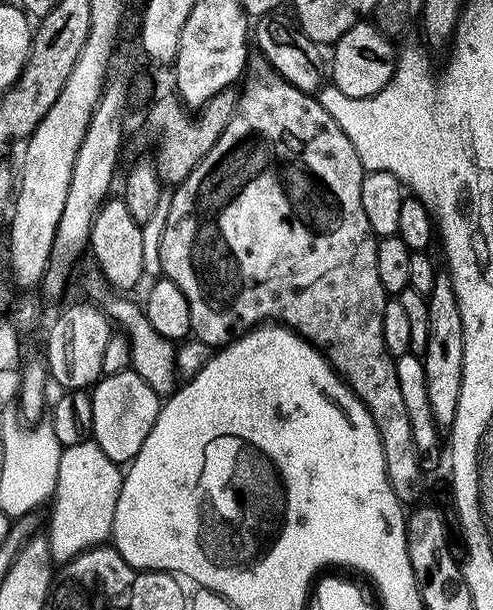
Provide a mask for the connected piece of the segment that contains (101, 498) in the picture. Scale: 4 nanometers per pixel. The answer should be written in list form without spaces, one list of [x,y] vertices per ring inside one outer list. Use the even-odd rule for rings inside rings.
[[[94,439],[64,449],[62,462],[58,462],[56,495],[50,504],[52,521],[46,531],[53,561],[67,562],[80,552],[103,545],[111,537],[114,510],[123,484],[121,465],[108,458]]]

